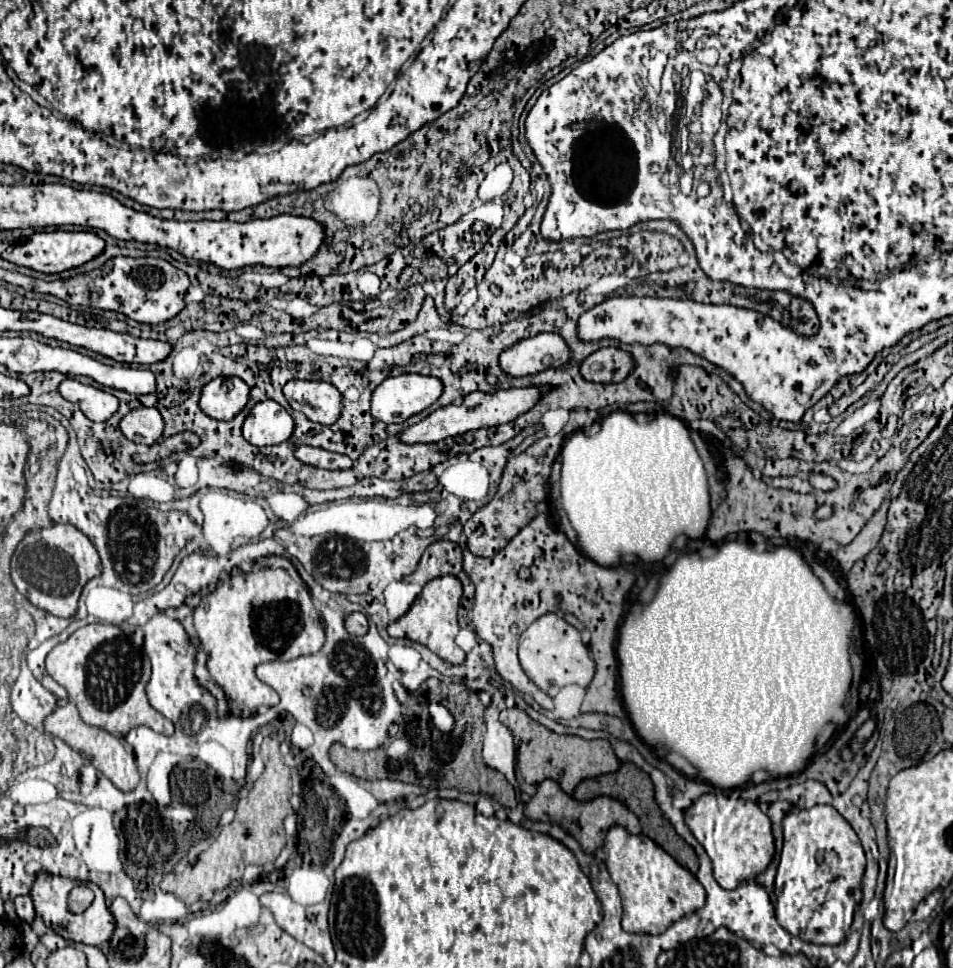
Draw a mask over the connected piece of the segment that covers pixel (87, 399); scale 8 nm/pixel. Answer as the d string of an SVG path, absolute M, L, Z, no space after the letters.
M64 379L60 383L60 395L66 401L78 405L78 409L90 421L96 421L96 423L110 419L118 409L118 399L112 393L106 393L92 385L84 385L76 379Z

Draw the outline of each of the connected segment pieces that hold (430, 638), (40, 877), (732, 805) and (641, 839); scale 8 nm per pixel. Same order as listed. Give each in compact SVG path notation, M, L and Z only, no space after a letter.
M444 575L438 579L432 579L424 585L420 597L414 601L410 611L400 617L398 621L392 621L388 625L388 633L392 637L408 637L410 641L416 641L430 651L434 651L438 657L452 665L460 665L466 659L466 653L456 645L456 635L460 631L458 627L458 605L462 599L462 583L454 579L454 575Z
M38 873L34 887L32 887L32 893L30 893L34 907L36 907L36 913L40 913L44 923L48 927L52 927L58 935L62 935L64 939L74 941L74 943L100 947L114 933L114 915L110 915L110 909L104 901L104 893L92 889L94 899L92 899L90 905L72 907L70 905L72 887L76 887L76 881L72 881L72 879L66 879L66 877L60 877L60 875L50 875L50 873Z
M734 792L731 796L706 793L690 809L686 809L684 815L686 825L712 859L714 879L720 887L736 889L740 881L758 875L768 867L774 855L774 837L768 815L762 813L754 801L736 798Z
M612 827L604 841L606 867L616 883L622 905L622 929L628 933L648 933L660 935L674 921L690 911L700 909L706 903L706 891L698 879L678 865L660 845L656 845L646 835L632 835L624 827Z

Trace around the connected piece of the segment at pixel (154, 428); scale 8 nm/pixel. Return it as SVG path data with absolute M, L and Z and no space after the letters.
M154 407L132 409L120 421L120 431L124 433L124 437L134 443L144 443L144 445L156 443L162 435L162 429L164 429L162 415Z

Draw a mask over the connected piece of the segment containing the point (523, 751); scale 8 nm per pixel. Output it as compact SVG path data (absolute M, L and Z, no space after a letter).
M512 707L500 713L500 721L514 733L516 741L516 779L520 787L526 785L538 785L544 779L560 779L562 777L562 789L572 795L574 787L588 777L598 777L604 773L612 773L620 767L618 757L614 755L614 749L608 739L582 739L576 735L558 735L550 731L548 727L536 723L526 715L526 711Z

